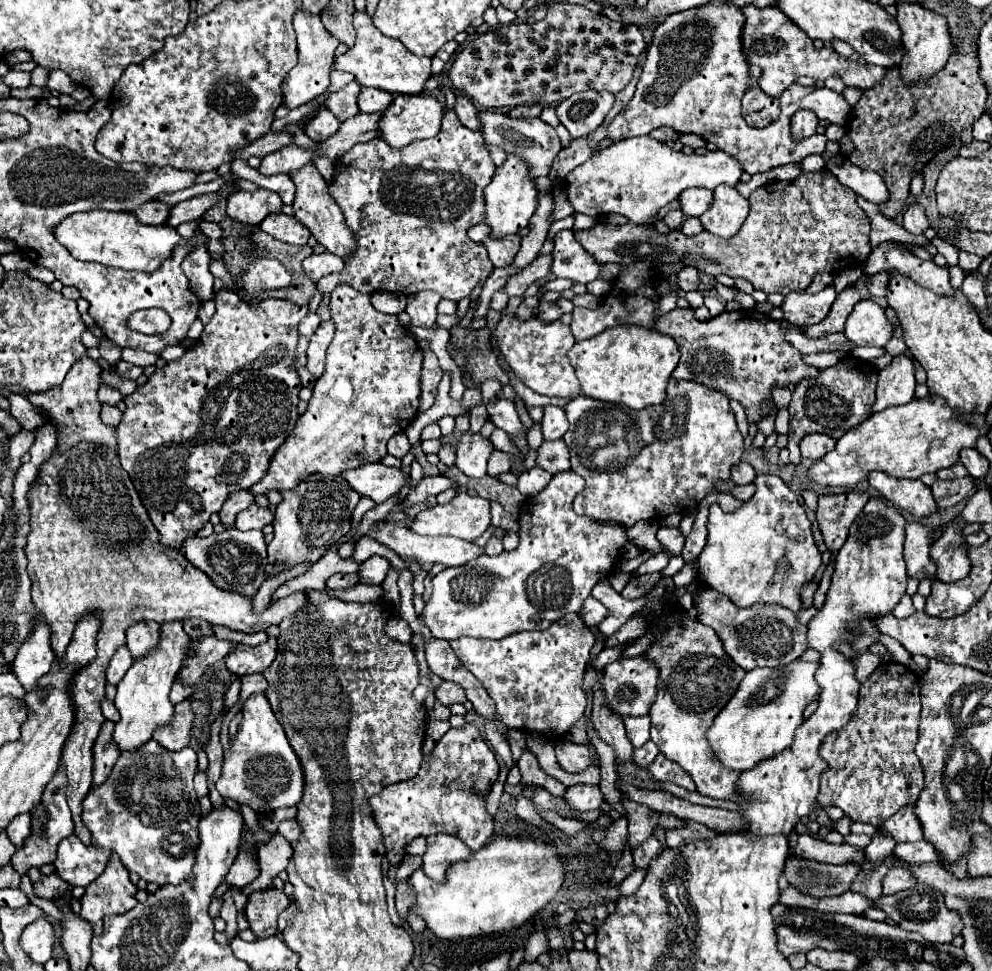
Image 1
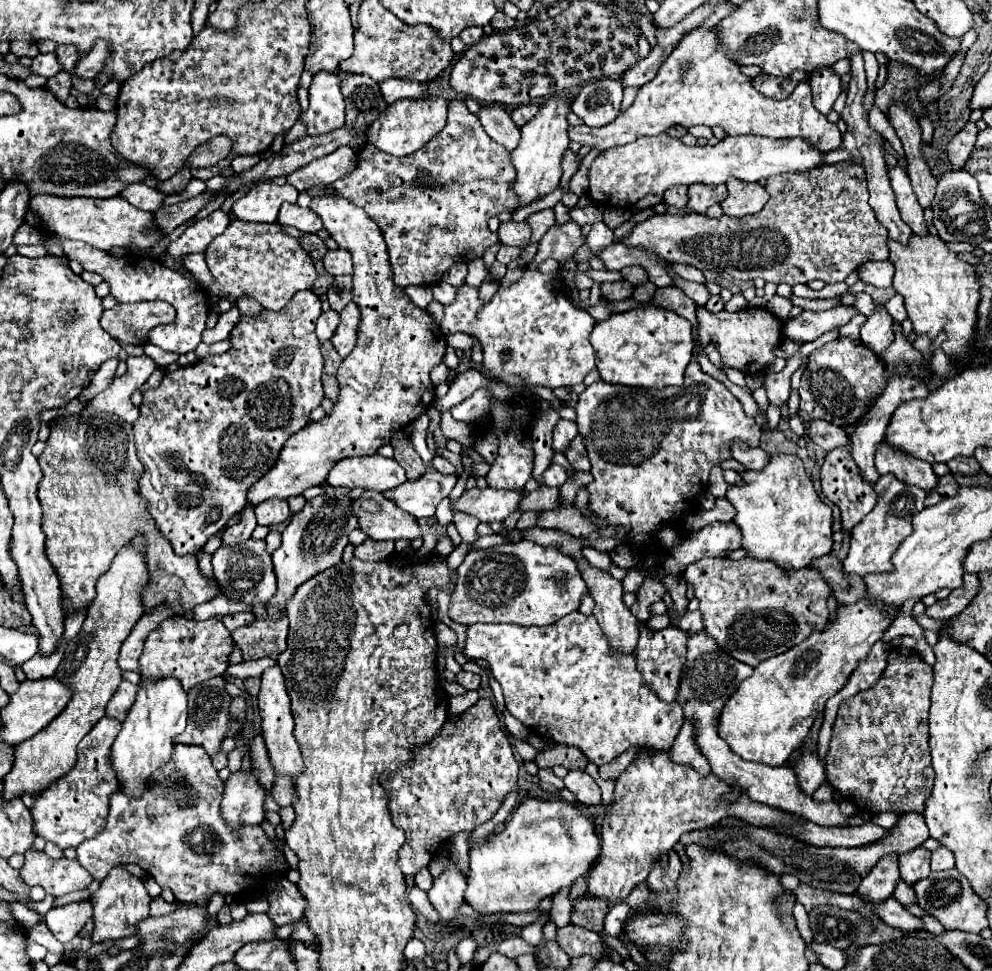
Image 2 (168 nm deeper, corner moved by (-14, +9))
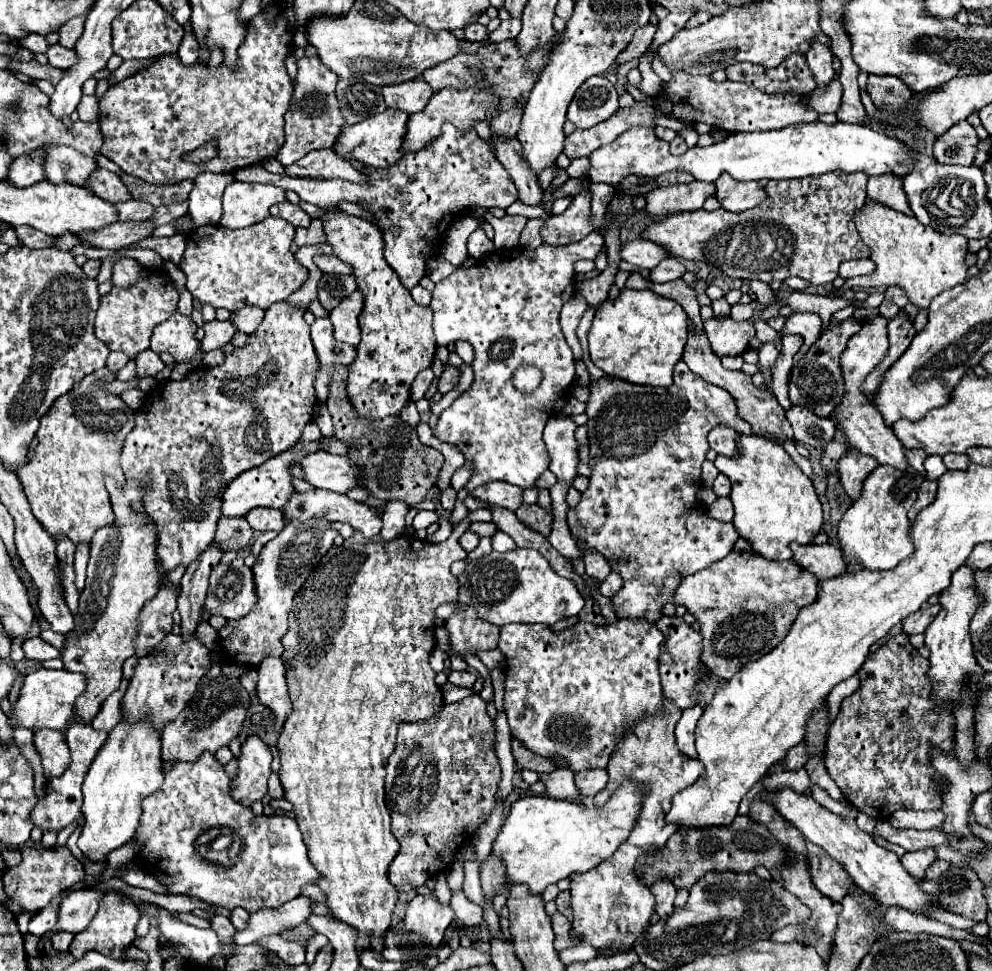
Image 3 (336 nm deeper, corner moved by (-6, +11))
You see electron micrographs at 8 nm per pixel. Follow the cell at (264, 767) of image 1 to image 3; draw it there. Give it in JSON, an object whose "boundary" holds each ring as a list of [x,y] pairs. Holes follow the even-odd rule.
{"boundary":[[[266,657],[260,663],[258,673],[260,673],[256,687],[258,699],[276,715],[276,729],[280,731],[292,709],[288,683],[286,683],[286,665],[282,657]]]}

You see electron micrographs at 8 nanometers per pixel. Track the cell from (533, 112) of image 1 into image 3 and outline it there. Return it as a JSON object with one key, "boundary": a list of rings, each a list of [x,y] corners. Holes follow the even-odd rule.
{"boundary":[[[512,107],[508,111],[500,111],[492,117],[490,121],[490,129],[492,129],[492,135],[494,137],[516,137],[518,133],[518,127],[520,127],[520,121],[522,121],[522,111]]]}

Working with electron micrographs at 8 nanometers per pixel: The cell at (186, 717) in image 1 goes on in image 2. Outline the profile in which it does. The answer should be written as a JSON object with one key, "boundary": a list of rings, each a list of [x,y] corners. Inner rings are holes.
{"boundary":[[[214,677],[208,679],[196,687],[192,687],[188,691],[188,725],[184,729],[184,733],[180,733],[174,743],[184,743],[184,745],[200,745],[208,751],[208,755],[216,755],[220,751],[220,743],[226,737],[228,731],[228,723],[230,723],[230,713],[228,713],[228,705],[230,705],[230,697],[224,691],[224,677]]]}

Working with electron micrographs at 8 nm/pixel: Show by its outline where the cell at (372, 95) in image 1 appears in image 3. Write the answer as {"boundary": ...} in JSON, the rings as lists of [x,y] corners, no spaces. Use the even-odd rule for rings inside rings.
{"boundary":[[[412,79],[412,81],[400,83],[400,85],[386,85],[382,89],[382,95],[384,95],[386,107],[400,109],[400,111],[412,115],[412,113],[422,111],[428,105],[430,97],[434,95],[434,89],[426,81]]]}

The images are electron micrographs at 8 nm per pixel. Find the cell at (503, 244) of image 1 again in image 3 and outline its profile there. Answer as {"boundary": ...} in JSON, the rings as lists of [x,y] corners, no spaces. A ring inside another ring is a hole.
{"boundary":[[[490,211],[484,215],[484,219],[494,227],[494,245],[496,249],[512,249],[518,247],[518,237],[526,225],[526,217],[520,215],[504,215],[504,217],[494,217]]]}

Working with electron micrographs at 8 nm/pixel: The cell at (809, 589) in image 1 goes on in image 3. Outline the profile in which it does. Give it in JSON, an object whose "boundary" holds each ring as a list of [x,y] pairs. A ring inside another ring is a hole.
{"boundary":[[[732,551],[704,571],[688,575],[680,583],[672,603],[688,607],[688,611],[696,615],[700,623],[700,633],[704,637],[704,663],[716,677],[728,681],[746,663],[770,653],[788,635],[798,611],[816,601],[816,593],[818,579],[794,561],[768,561],[760,555],[752,555],[752,551]]]}

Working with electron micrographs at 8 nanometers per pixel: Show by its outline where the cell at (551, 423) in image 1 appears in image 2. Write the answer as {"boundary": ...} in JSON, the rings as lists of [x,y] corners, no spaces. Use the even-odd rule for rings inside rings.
{"boundary":[[[560,419],[554,427],[554,449],[556,451],[564,451],[564,447],[568,447],[568,443],[578,435],[576,423],[568,421],[568,419]]]}

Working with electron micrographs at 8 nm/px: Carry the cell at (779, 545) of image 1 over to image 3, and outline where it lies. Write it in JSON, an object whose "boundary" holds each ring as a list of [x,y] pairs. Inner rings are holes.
{"boundary":[[[738,435],[736,457],[718,455],[714,465],[732,481],[730,501],[734,503],[734,527],[742,539],[752,545],[752,551],[772,559],[792,559],[788,543],[812,543],[822,527],[822,505],[812,487],[812,481],[792,461],[782,445],[758,435]]]}

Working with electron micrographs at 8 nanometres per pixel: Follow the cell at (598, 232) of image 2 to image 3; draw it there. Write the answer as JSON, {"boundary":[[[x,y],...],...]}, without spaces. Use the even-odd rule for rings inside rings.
{"boundary":[[[590,233],[582,241],[568,245],[548,245],[542,243],[536,249],[504,249],[482,257],[474,267],[456,269],[450,277],[436,283],[432,291],[432,311],[434,311],[434,335],[438,345],[448,345],[458,339],[468,341],[474,347],[476,359],[472,363],[474,381],[454,403],[442,411],[438,425],[432,429],[434,435],[450,445],[456,445],[466,461],[472,461],[474,473],[464,485],[468,493],[478,485],[488,481],[506,481],[518,487],[532,487],[538,475],[548,469],[548,451],[542,441],[542,431],[550,415],[554,413],[554,403],[568,391],[574,381],[574,355],[568,347],[560,329],[560,309],[574,295],[574,263],[580,259],[596,259],[604,239],[598,233]],[[520,363],[534,365],[542,371],[542,383],[532,393],[522,393],[512,385],[512,373]]]}

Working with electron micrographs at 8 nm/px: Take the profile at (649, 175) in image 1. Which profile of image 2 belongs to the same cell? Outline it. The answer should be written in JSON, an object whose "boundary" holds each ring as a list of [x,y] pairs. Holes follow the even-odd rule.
{"boundary":[[[660,133],[656,137],[640,137],[634,143],[612,147],[602,151],[590,165],[588,171],[588,193],[594,201],[608,205],[608,207],[632,207],[636,201],[640,201],[646,195],[664,197],[666,189],[678,187],[678,185],[692,185],[692,183],[726,183],[730,177],[736,177],[740,181],[760,181],[768,179],[770,175],[780,173],[800,173],[822,165],[822,153],[814,147],[810,147],[802,139],[768,139],[760,135],[738,135],[738,137],[724,137],[716,145],[704,145],[704,147],[688,147],[680,139],[670,137],[668,133]]]}

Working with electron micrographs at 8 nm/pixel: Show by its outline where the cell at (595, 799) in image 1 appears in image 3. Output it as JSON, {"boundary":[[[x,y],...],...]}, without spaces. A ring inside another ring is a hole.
{"boundary":[[[556,769],[552,773],[542,773],[540,781],[546,785],[548,797],[554,799],[568,799],[568,801],[578,801],[580,793],[574,783],[574,773],[570,769]]]}

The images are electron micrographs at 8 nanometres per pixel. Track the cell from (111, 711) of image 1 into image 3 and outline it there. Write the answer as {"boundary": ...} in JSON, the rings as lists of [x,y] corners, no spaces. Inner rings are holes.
{"boundary":[[[122,679],[120,687],[102,703],[102,709],[98,711],[98,715],[92,719],[92,725],[98,729],[98,731],[106,731],[110,733],[118,723],[120,723],[120,701],[126,693],[126,687],[128,687],[128,679]]]}

